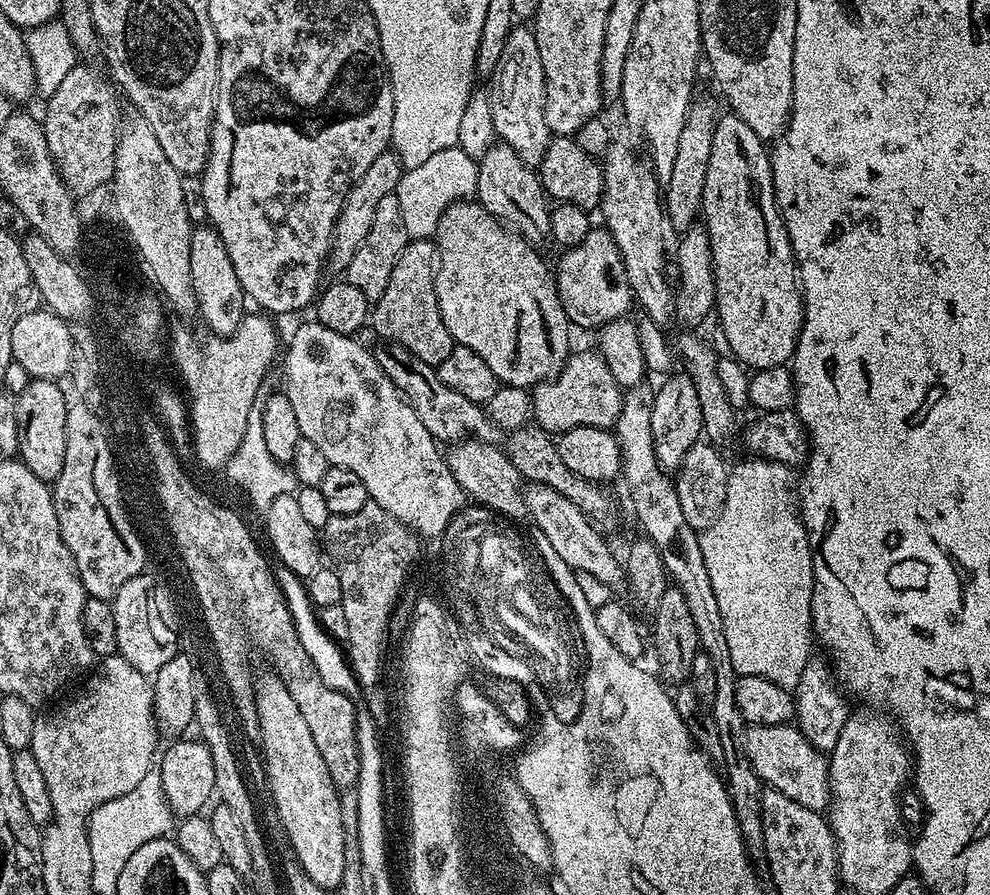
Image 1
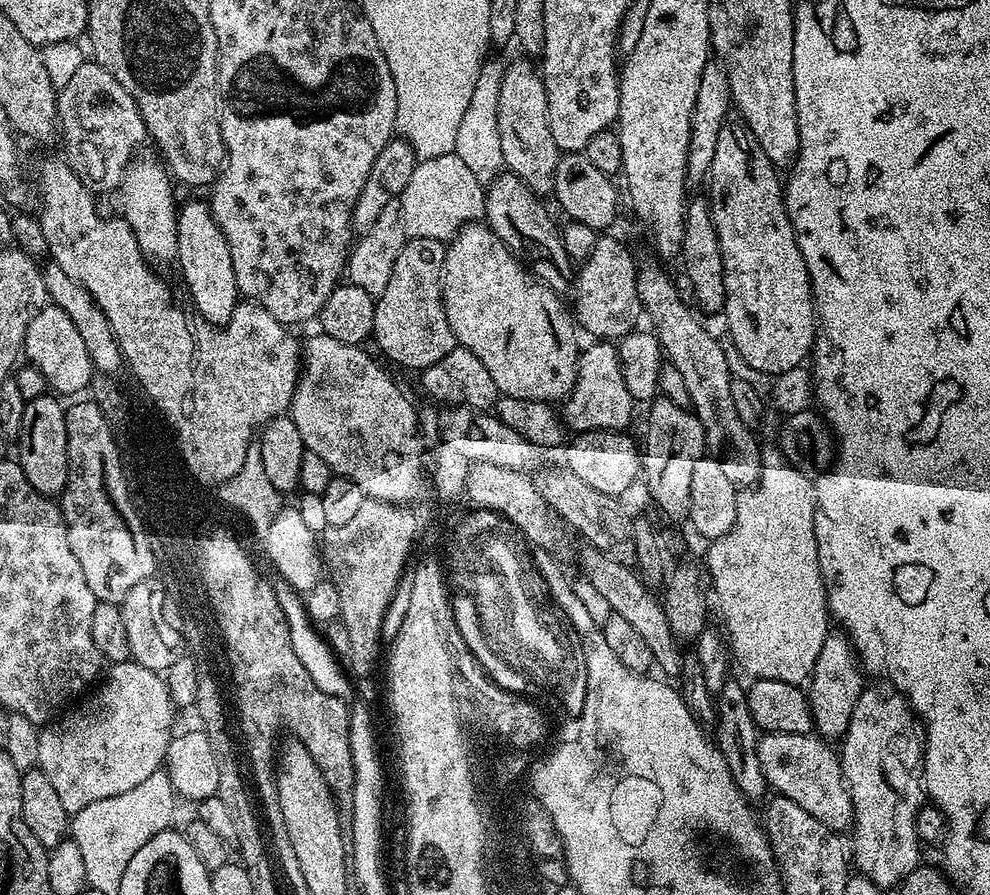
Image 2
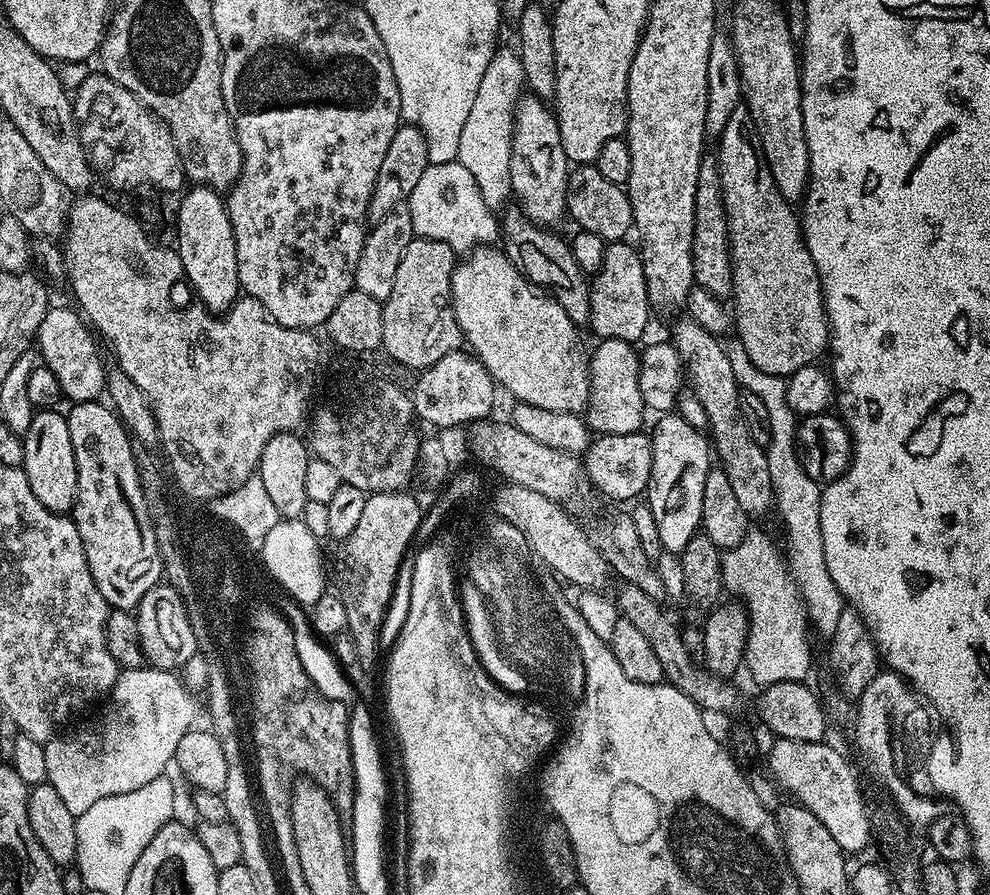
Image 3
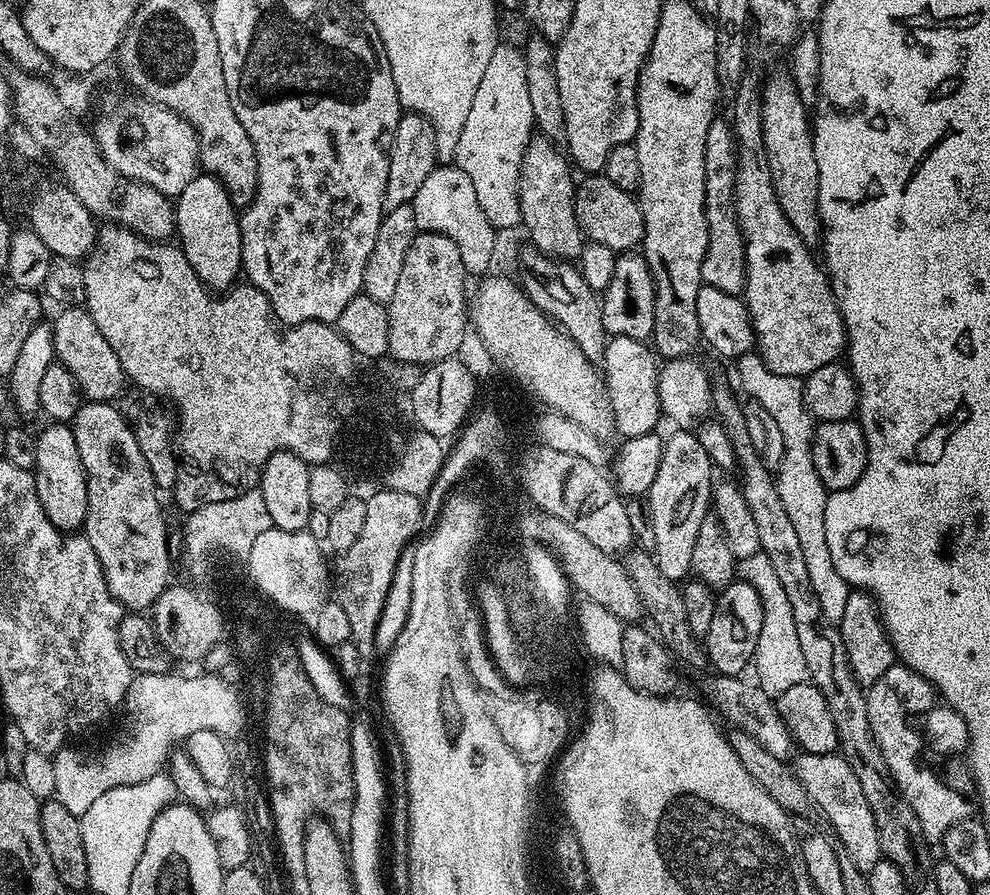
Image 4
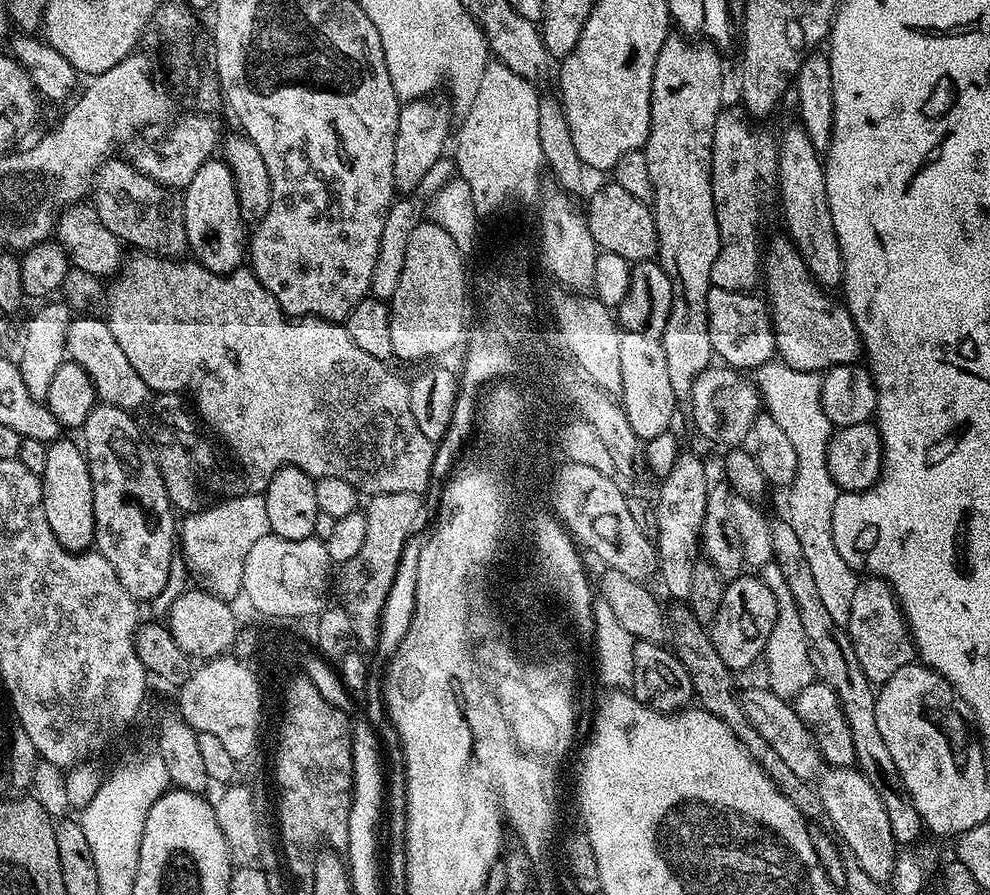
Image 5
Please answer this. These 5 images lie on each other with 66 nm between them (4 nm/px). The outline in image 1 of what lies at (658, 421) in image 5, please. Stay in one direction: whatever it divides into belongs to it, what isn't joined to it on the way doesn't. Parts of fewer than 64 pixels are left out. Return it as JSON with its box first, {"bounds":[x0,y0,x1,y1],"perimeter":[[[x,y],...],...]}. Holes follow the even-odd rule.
{"bounds":[531,351,622,434],"perimeter":[[[595,351],[580,352],[569,355],[564,361],[560,371],[551,378],[540,381],[531,389],[532,420],[544,427],[543,431],[548,434],[559,434],[566,430],[574,430],[578,426],[590,426],[591,428],[611,429],[615,425],[620,413],[622,389],[616,383],[614,374],[606,366],[606,362]]]}

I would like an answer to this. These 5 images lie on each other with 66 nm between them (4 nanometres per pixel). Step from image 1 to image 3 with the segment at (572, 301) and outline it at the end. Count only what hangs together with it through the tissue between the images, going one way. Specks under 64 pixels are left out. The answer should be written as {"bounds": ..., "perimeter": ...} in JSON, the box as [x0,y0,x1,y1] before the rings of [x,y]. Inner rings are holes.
{"bounds":[588,242,648,345],"perimeter":[[[612,242],[604,249],[604,267],[590,280],[588,294],[590,314],[588,324],[597,332],[597,337],[609,340],[618,338],[627,344],[635,345],[648,328],[648,291],[646,274],[640,261],[640,253],[628,242]]]}

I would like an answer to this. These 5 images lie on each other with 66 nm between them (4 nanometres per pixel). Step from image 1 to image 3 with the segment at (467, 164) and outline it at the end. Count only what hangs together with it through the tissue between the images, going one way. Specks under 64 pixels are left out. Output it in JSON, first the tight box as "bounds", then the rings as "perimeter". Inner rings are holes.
{"bounds":[406,160,500,254],"perimeter":[[[457,160],[429,164],[406,198],[406,210],[410,214],[415,237],[446,242],[457,254],[466,254],[474,248],[493,245],[500,236],[500,222],[495,211],[486,206],[470,170]]]}

